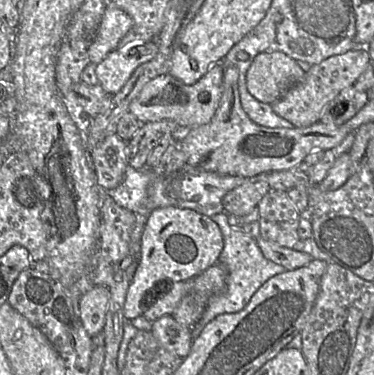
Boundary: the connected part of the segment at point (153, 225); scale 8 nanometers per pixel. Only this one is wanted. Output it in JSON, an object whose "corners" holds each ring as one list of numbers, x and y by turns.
{"corners":[[173,206,156,208,149,213,147,221,141,237,140,259,129,285,125,305,124,317,130,320,139,316,151,308,153,301,152,292,159,292,168,285,173,285,173,282,187,281,204,270,218,262,219,256,224,247,224,239,219,226,212,220,211,217,200,214,191,209,177,208]]}

